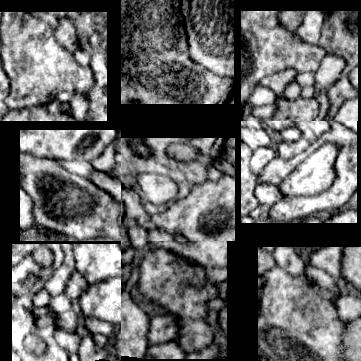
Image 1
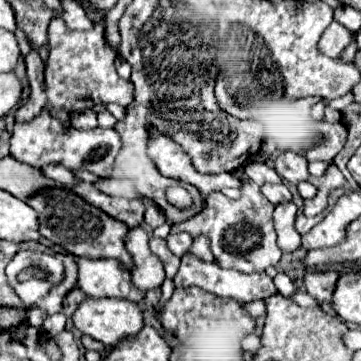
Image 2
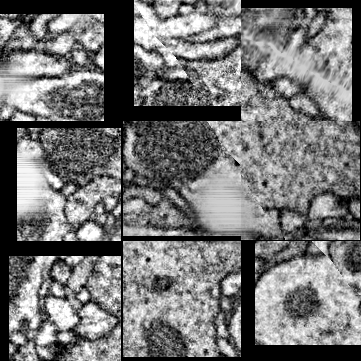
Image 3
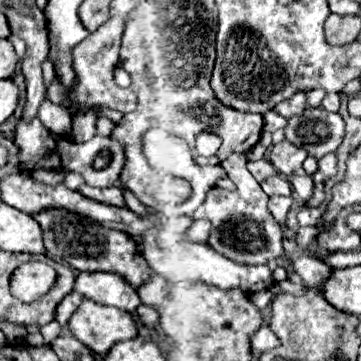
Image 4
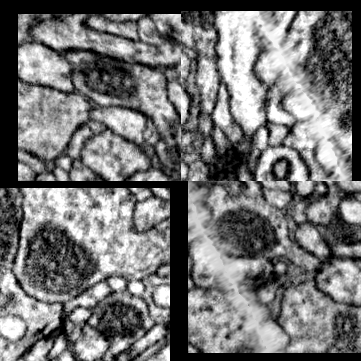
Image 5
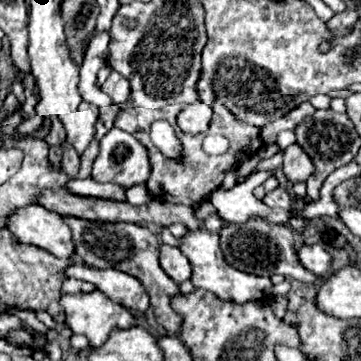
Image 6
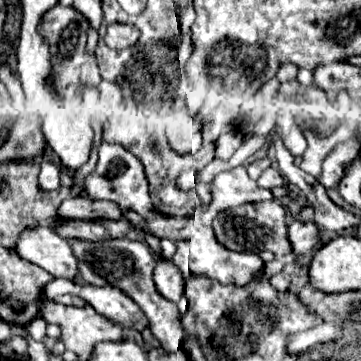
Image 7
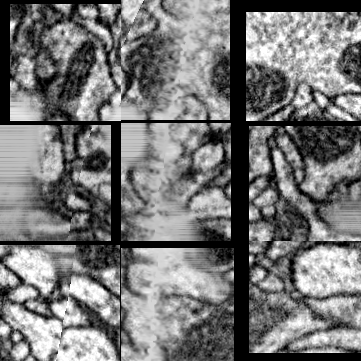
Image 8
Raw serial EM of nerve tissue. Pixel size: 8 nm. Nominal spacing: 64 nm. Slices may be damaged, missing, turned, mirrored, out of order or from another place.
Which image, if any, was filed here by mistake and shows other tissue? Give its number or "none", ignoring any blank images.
3

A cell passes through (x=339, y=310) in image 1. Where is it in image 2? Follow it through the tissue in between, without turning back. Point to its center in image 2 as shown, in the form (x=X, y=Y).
(x=356, y=338)

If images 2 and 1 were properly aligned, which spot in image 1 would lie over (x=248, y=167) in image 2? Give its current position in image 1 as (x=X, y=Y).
(x=219, y=152)

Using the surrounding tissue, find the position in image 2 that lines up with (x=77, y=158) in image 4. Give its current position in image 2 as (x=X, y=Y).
(x=77, y=149)

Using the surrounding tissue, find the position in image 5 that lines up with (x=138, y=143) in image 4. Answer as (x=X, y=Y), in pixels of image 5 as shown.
(x=315, y=151)

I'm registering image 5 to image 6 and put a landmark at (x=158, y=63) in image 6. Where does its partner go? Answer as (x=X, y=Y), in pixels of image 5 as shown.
(x=336, y=66)

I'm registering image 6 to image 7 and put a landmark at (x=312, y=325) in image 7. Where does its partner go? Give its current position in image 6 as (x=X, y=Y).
(x=315, y=349)

